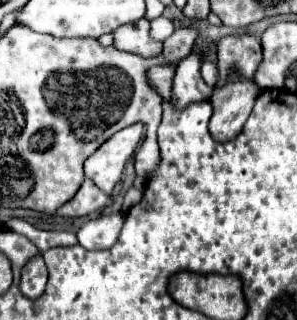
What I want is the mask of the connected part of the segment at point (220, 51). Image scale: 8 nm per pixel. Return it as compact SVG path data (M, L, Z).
M255 34L225 36L217 42L217 56L219 56L219 86L227 82L227 74L231 68L237 68L245 78L253 78L263 60L261 38Z

